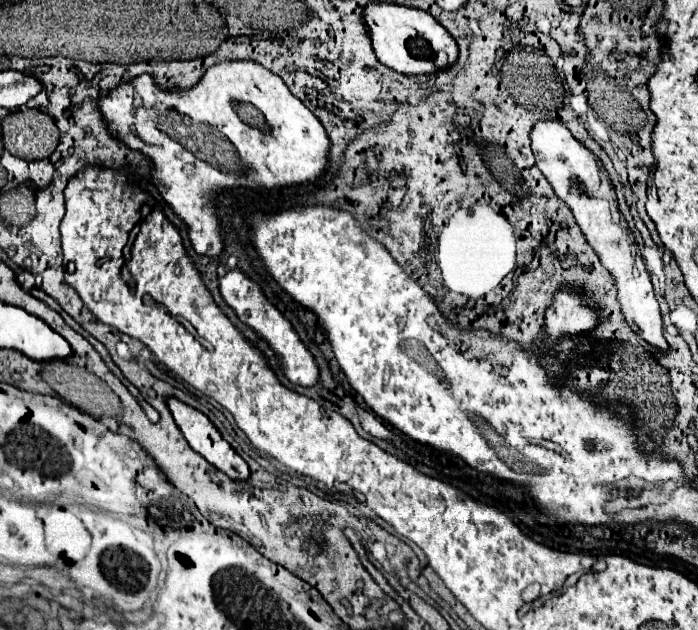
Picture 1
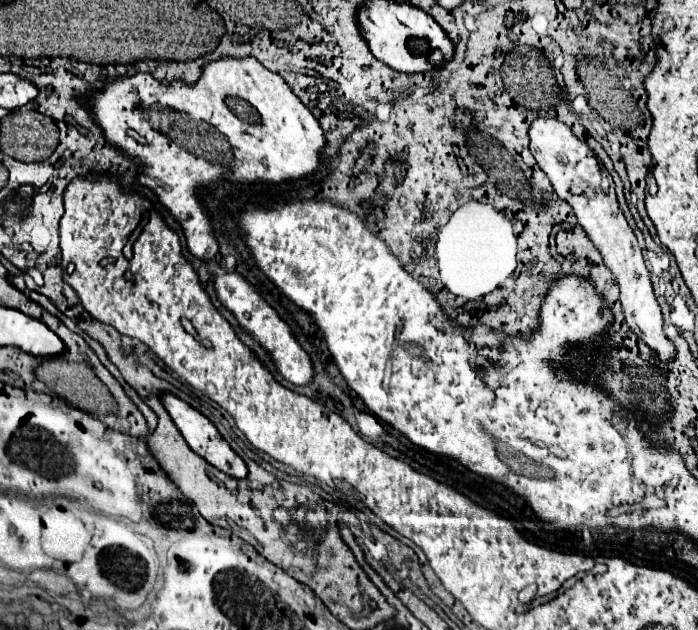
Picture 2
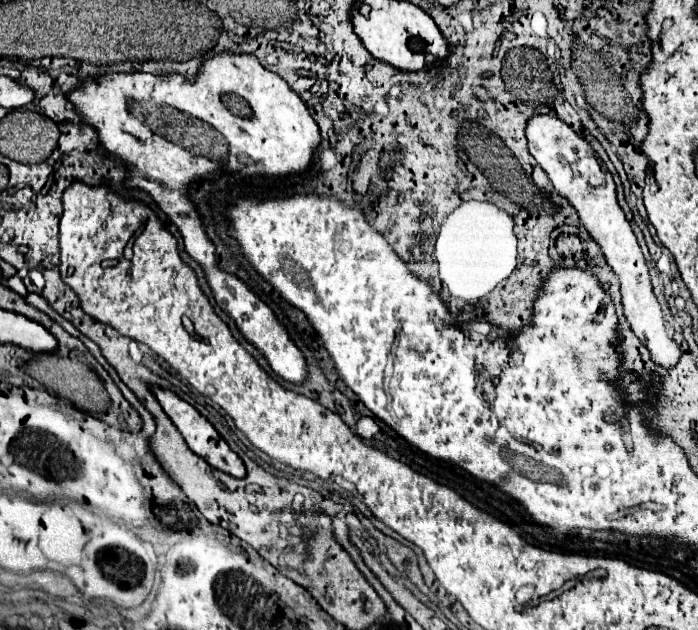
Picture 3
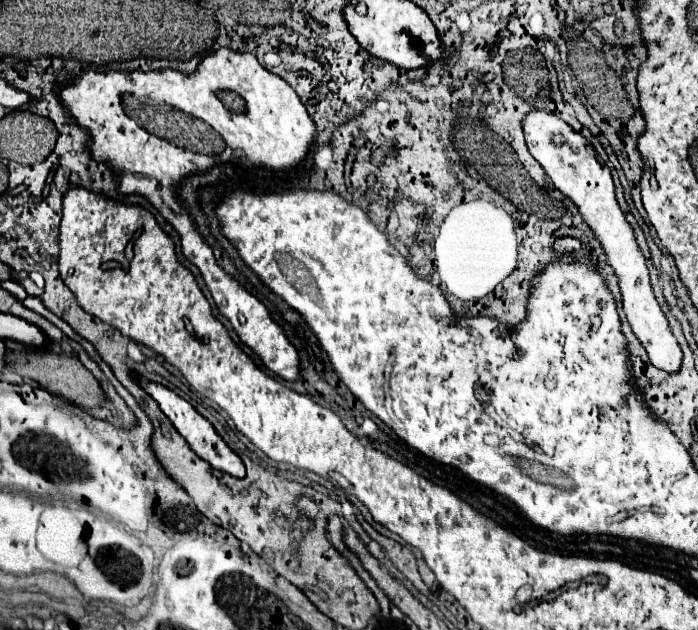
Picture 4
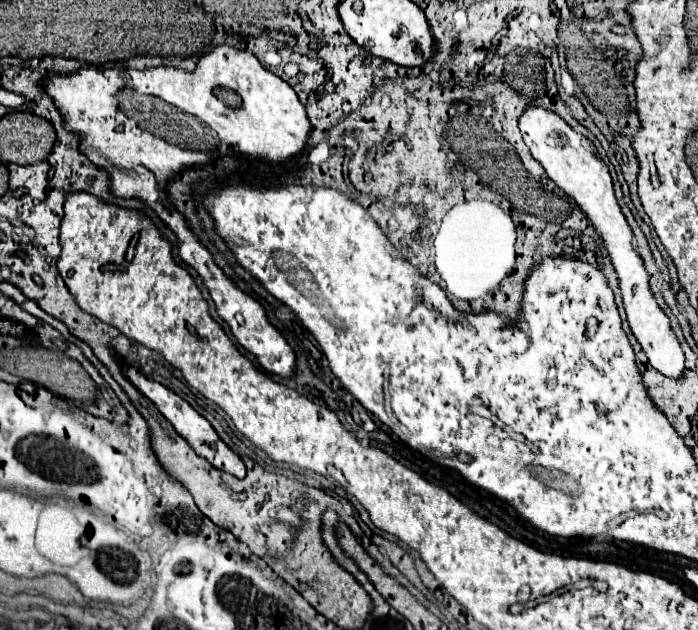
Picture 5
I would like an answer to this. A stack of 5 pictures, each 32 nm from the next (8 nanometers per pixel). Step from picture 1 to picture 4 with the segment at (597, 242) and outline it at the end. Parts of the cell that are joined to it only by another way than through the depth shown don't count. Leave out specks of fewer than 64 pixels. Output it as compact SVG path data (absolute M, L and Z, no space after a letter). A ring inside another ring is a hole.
M530 110L522 118L522 132L524 132L530 154L540 162L540 166L546 170L554 186L578 206L584 222L592 228L592 232L600 240L608 256L608 264L614 268L620 280L622 304L624 304L624 312L630 322L630 328L640 340L640 344L644 346L644 350L648 352L650 364L664 370L666 374L676 374L682 368L682 350L668 326L664 312L660 310L652 294L646 260L614 196L614 182L610 176L610 168L598 158L594 146L582 134L574 132L564 120L560 120L552 112Z

